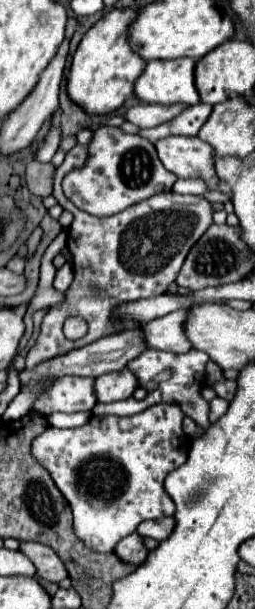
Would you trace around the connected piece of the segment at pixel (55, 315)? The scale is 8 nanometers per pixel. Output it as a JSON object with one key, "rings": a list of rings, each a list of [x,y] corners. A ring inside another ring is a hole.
{"rings":[[[76,145],[66,153],[64,163],[56,169],[54,175],[54,191],[56,201],[72,211],[74,221],[68,227],[68,249],[74,265],[74,281],[66,291],[66,303],[52,307],[44,321],[40,337],[34,347],[26,355],[26,369],[38,367],[42,361],[64,355],[72,349],[84,347],[104,335],[118,333],[122,329],[133,329],[141,324],[138,321],[120,321],[112,323],[110,311],[114,305],[122,301],[134,301],[144,297],[160,295],[168,289],[168,285],[178,277],[178,271],[192,249],[192,245],[204,235],[204,231],[214,223],[214,207],[204,197],[182,197],[174,191],[158,193],[146,201],[140,201],[118,215],[110,217],[94,217],[86,211],[80,211],[66,195],[62,193],[62,177],[64,173],[84,166],[87,159],[87,146]],[[178,201],[200,201],[200,203],[178,203]],[[174,209],[174,221],[172,221]],[[70,315],[80,315],[88,321],[88,333],[82,339],[68,341],[62,333],[62,325]]]}

